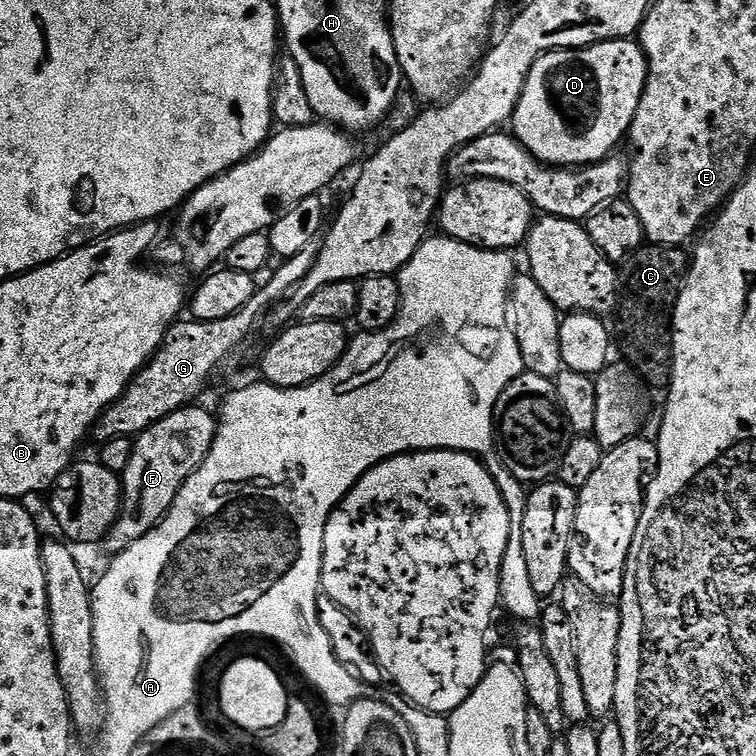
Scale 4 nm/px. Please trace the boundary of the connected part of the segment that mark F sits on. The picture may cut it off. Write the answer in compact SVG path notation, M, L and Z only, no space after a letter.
M189 406L162 418L135 437L132 457L122 474L122 507L120 515L106 537L109 553L126 550L164 519L176 495L200 464L208 457L216 437L217 417L204 408Z

